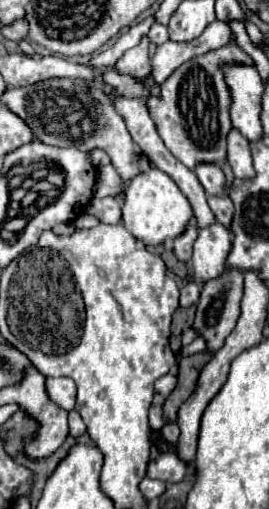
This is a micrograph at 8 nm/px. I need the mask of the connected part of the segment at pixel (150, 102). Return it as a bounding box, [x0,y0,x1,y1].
[147,35,253,169]

